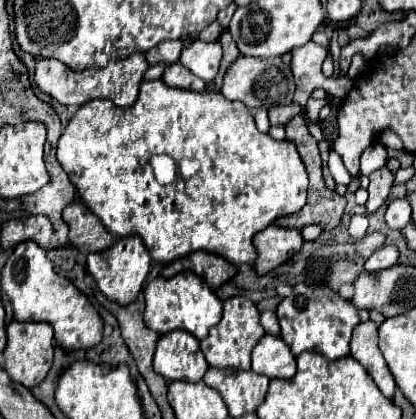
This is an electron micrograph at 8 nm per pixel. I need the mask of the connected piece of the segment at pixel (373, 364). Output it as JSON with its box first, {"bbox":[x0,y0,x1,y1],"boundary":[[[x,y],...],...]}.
{"bbox":[352,320,396,398],"boundary":[[[360,320],[352,334],[352,356],[368,370],[368,374],[374,378],[378,388],[386,398],[392,398],[396,392],[396,382],[382,358],[382,352],[378,348],[378,326],[372,320]]]}

